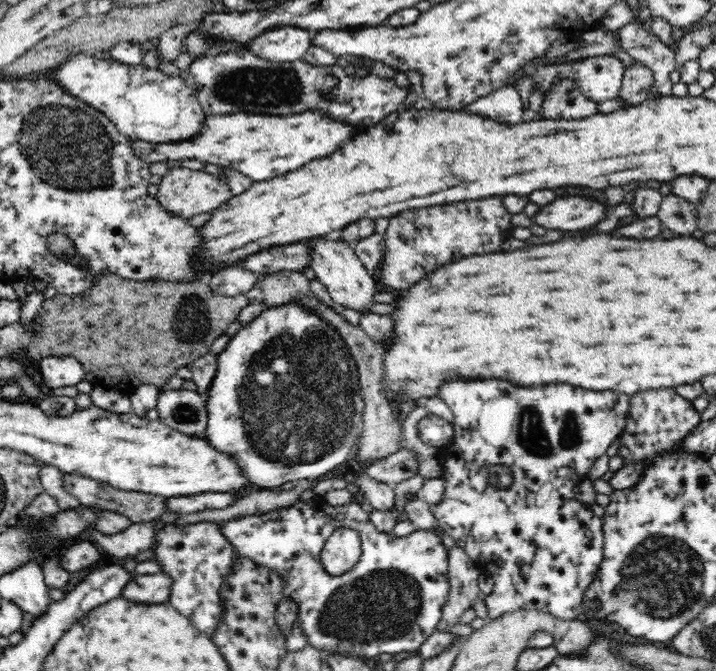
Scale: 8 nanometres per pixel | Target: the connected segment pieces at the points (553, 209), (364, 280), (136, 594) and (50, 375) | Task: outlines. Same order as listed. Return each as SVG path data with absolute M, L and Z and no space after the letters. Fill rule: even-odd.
M572 195L558 196L554 202L541 208L533 218L538 226L570 232L598 224L606 214L606 205L603 203Z
M338 234L314 237L309 242L314 249L312 270L316 273L316 279L326 287L332 300L362 316L370 316L372 314L370 309L376 303L374 296L378 294L377 276L368 273L368 270L356 257L352 245L343 241Z
M164 573L152 575L136 575L120 592L120 597L130 602L144 604L166 603L170 592L170 576Z
M49 356L41 359L40 372L42 378L51 390L75 386L84 378L84 368L81 362L71 356Z

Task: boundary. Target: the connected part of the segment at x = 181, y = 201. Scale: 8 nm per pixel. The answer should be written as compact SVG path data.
M172 164L169 171L162 175L155 199L177 217L189 219L196 214L204 214L216 210L220 204L230 200L231 193L226 175L214 175L201 170L191 170L187 164Z

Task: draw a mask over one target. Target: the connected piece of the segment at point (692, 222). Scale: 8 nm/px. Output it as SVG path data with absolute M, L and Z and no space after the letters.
M672 192L663 196L656 217L662 228L668 228L676 236L688 236L697 229L696 205Z

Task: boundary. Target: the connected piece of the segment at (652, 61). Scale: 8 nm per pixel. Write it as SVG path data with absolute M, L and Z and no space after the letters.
M628 23L617 35L620 47L634 60L643 62L654 73L657 96L670 96L673 83L670 73L678 70L675 52L662 41L655 40L642 25Z

